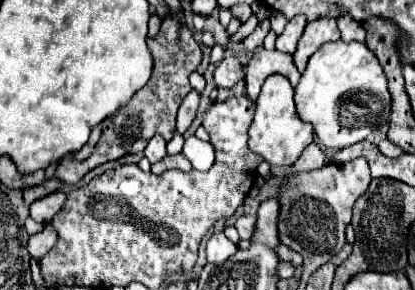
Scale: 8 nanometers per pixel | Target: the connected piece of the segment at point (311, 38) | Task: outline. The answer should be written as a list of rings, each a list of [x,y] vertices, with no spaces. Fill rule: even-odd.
[[[315,19],[313,23],[307,23],[303,37],[299,39],[297,51],[293,53],[297,69],[303,71],[309,57],[327,41],[337,41],[341,37],[341,31],[337,27],[337,19]]]

